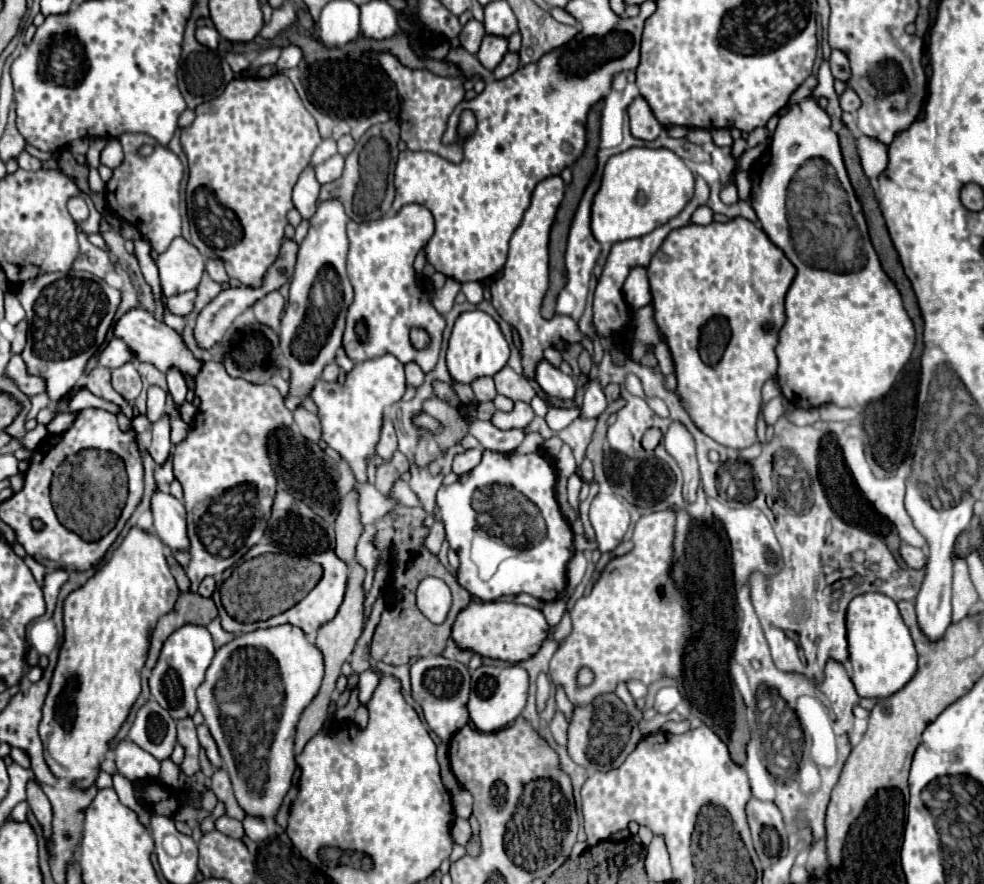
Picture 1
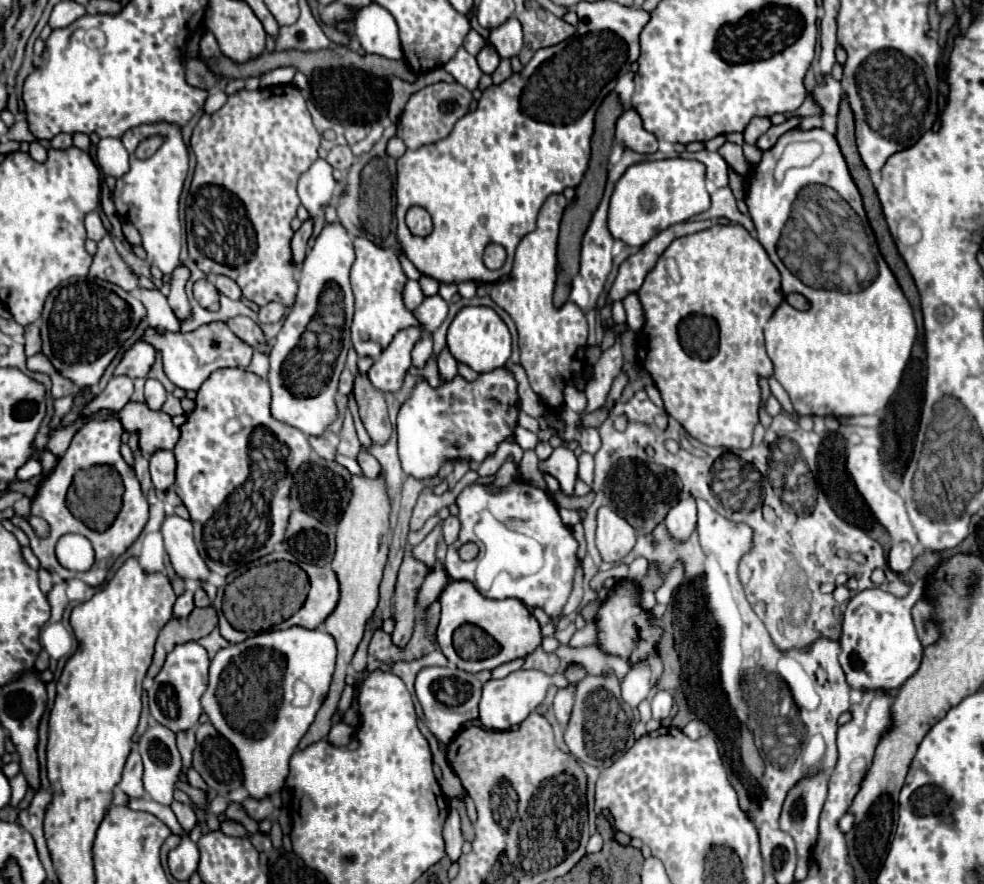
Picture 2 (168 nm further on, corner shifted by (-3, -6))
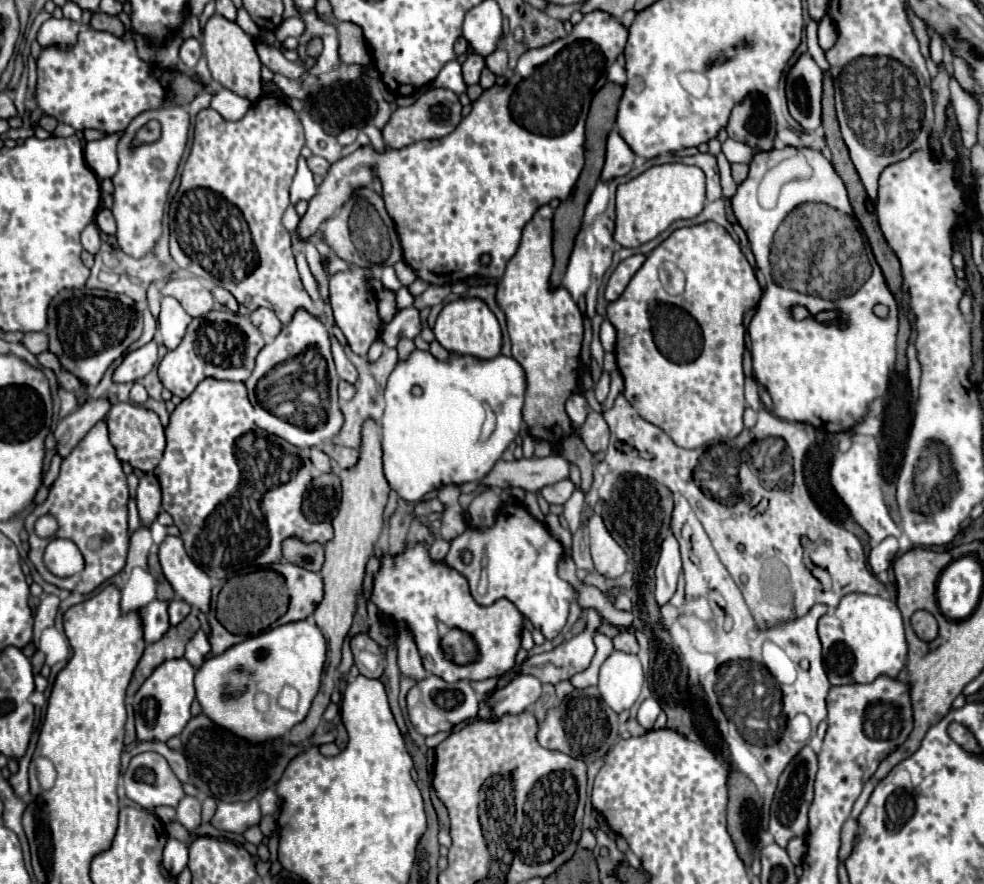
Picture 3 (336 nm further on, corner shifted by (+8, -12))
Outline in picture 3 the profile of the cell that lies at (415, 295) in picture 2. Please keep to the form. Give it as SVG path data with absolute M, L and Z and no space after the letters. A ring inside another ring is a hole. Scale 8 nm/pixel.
M382 288L376 292L376 298L378 298L378 312L380 312L380 320L382 324L388 324L394 314L398 312L396 310L396 292L388 290L388 288Z

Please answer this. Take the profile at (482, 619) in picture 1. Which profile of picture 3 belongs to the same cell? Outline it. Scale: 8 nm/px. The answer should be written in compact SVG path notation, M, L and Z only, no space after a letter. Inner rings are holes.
M422 544L408 546L404 554L396 558L382 558L382 566L374 576L372 602L380 608L388 624L404 620L410 626L418 650L422 652L424 668L444 678L446 682L484 680L492 676L502 676L514 668L514 656L520 650L522 632L522 614L518 612L518 608L514 608L514 604L510 604L510 600L506 598L494 602L492 606L478 606L470 594L466 578L452 568L446 568L442 562L434 564L428 556L428 548ZM438 622L468 632L478 644L480 660L466 666L448 662L440 648Z

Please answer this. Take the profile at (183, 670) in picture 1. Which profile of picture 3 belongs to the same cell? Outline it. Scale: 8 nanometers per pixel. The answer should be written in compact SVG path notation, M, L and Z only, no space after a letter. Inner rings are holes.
M186 658L166 660L154 668L154 672L146 678L140 690L134 694L134 714L136 714L136 734L138 740L160 740L166 742L172 736L178 736L188 720L190 704L196 698L194 694L194 666Z

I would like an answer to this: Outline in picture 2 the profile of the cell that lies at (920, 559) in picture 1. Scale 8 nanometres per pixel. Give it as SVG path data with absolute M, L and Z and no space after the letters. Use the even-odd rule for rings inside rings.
M897 542L891 546L889 550L889 556L887 556L887 562L889 562L889 568L893 572L907 572L913 564L913 550L909 546L909 542Z

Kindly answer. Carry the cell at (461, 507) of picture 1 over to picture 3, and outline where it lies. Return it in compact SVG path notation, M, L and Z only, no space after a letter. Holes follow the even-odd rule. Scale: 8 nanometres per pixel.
M504 502L504 518L500 512L494 526L478 530L468 528L464 534L454 538L444 564L458 570L468 580L470 592L474 596L482 586L482 600L476 600L480 606L490 606L496 600L506 598L534 624L534 628L542 630L546 640L552 640L564 628L570 602L574 600L574 588L558 576L558 562L562 558L562 544L526 510L524 504ZM462 550L472 552L470 564L462 562ZM488 566L494 566L494 584L488 578Z

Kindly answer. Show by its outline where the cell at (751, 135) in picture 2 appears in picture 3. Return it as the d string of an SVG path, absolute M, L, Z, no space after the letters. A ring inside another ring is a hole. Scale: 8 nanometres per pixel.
M750 94L730 116L726 132L732 140L746 142L758 150L768 150L776 136L776 118L762 94Z

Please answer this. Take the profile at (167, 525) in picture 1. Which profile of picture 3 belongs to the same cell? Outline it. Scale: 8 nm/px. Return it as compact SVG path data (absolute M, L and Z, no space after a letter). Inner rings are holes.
M166 536L160 544L160 564L166 580L172 584L174 592L186 600L190 606L208 612L212 582L186 554L180 536Z

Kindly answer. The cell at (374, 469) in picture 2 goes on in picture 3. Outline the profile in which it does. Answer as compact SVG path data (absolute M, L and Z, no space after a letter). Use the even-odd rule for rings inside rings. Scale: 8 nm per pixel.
M324 446L324 452L334 458L338 462L340 468L354 468L358 458L360 458L360 452L358 450L352 450L352 448L342 448L342 446Z

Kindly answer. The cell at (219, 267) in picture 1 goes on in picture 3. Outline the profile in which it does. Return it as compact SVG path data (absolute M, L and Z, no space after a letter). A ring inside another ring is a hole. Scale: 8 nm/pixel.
M216 286L216 288L212 288L212 294L214 294L214 298L216 298L220 304L224 304L230 312L236 312L236 310L238 310L238 302L234 300L234 296L232 296L228 290Z

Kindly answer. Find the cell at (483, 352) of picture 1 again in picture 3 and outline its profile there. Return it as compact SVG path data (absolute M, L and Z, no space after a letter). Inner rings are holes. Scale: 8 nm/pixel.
M466 298L466 300L456 300L456 302L446 304L436 320L434 336L448 352L454 352L460 356L474 356L480 360L496 358L502 346L502 334L500 334L498 320L490 312L490 308L478 298L474 300Z

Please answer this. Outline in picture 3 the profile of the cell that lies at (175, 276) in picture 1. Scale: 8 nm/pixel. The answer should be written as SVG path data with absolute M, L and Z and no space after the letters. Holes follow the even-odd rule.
M162 298L162 310L158 316L160 322L160 332L164 336L164 344L168 350L176 348L188 328L188 324L192 322L192 316L186 314L186 310L180 306L180 302L176 298Z

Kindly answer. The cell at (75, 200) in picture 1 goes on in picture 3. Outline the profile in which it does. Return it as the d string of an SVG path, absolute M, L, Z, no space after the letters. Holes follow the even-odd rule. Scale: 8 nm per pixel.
M94 222L84 228L84 232L82 232L82 246L90 254L98 252L98 248L100 248L100 232L98 232L98 226Z

